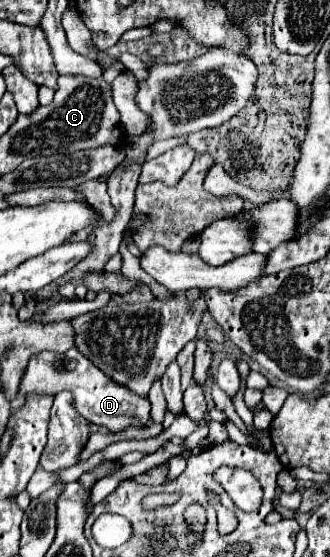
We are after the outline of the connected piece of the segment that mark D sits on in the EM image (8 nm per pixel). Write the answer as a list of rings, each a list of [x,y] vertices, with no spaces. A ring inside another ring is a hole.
[[[76,348],[64,352],[64,354],[52,354],[52,352],[40,352],[30,358],[28,368],[20,380],[20,394],[24,398],[28,396],[54,396],[62,390],[72,392],[74,406],[86,420],[104,426],[110,432],[124,430],[128,426],[146,426],[150,422],[150,402],[146,398],[140,398],[138,394],[132,394],[128,386],[120,386],[118,382],[112,382],[102,370],[98,370],[88,358],[84,358]]]

